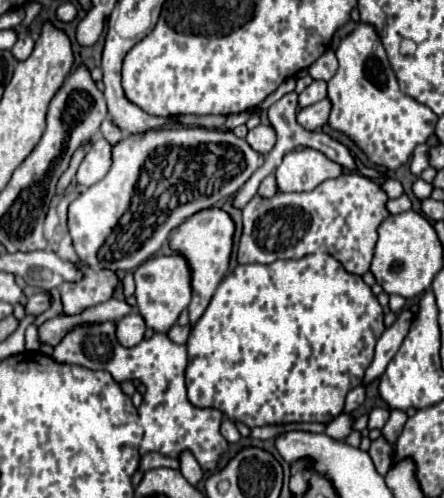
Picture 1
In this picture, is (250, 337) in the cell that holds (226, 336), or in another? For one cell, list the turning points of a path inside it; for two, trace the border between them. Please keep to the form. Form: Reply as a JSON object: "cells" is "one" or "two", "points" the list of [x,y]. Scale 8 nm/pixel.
{"cells":"one","points":[[226,334],[231,324]]}

